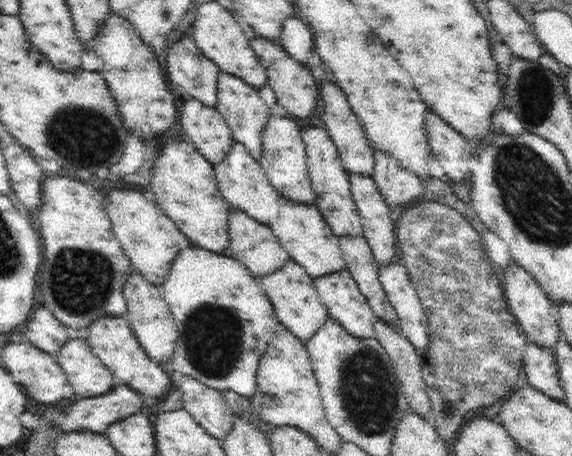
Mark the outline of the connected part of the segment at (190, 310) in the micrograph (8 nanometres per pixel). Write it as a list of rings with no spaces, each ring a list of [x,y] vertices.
[[[189,246],[177,257],[167,280],[162,284],[164,300],[179,329],[175,351],[168,371],[194,379],[221,394],[237,394],[253,398],[256,393],[257,370],[271,338],[280,324],[271,302],[261,288],[260,279],[253,278],[243,263],[226,256],[213,256],[200,247]]]

